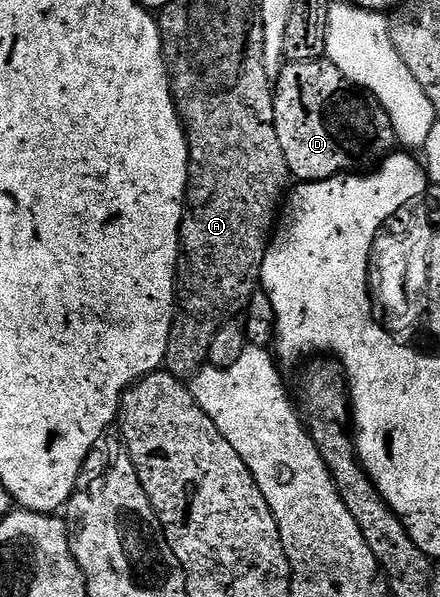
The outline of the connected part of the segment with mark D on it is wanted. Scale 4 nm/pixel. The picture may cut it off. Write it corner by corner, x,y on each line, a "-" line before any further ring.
327,57
285,62
279,75
275,76
272,100
278,145
282,145
282,153
286,153
288,174
293,180
313,183
319,179
352,173
379,164
388,158
395,148
392,146
397,146
396,130
390,121
390,113
382,109
373,95
362,94
360,88
351,83

